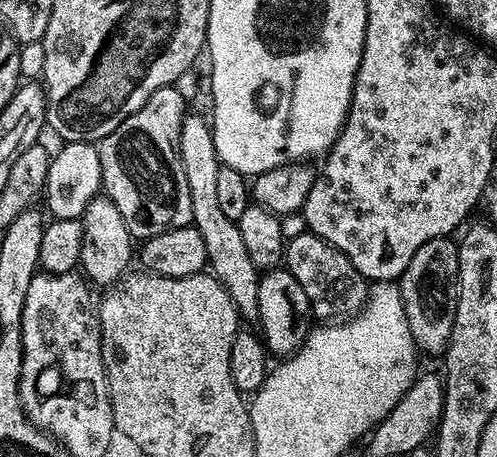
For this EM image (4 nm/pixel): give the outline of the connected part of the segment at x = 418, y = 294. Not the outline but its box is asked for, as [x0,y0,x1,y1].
[399,236,458,356]

